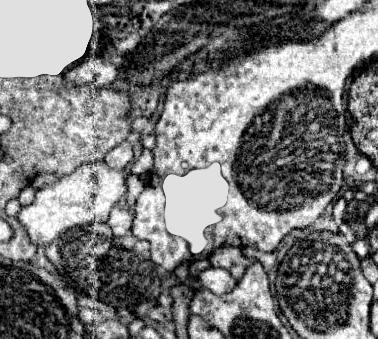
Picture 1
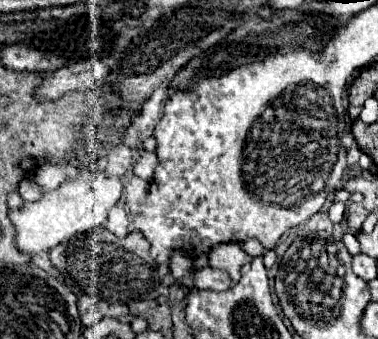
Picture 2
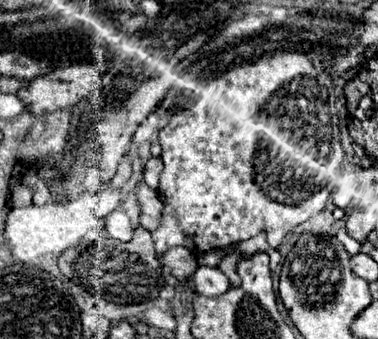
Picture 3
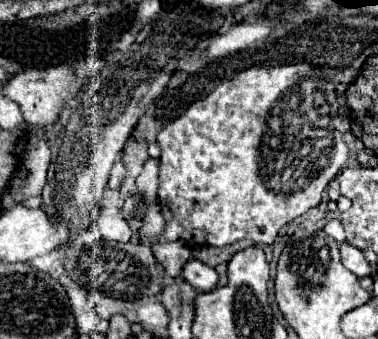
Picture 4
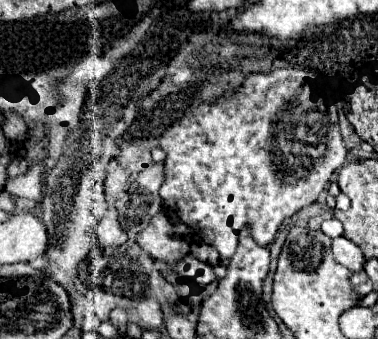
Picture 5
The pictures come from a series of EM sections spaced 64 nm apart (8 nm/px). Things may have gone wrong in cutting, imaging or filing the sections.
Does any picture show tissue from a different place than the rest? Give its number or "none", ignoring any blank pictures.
none

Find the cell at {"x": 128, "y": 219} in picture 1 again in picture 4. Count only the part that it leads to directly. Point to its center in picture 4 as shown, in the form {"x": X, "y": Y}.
{"x": 112, "y": 225}

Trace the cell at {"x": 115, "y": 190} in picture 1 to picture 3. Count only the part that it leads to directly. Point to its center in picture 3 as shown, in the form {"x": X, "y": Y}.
{"x": 32, "y": 232}

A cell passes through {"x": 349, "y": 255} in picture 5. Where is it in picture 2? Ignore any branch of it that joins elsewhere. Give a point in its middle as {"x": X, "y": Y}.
{"x": 364, "y": 266}

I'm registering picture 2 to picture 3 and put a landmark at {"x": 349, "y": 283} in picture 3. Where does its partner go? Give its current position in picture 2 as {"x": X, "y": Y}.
{"x": 345, "y": 280}

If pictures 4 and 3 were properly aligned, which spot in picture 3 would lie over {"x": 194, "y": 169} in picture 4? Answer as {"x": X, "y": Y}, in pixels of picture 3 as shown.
{"x": 198, "y": 172}

